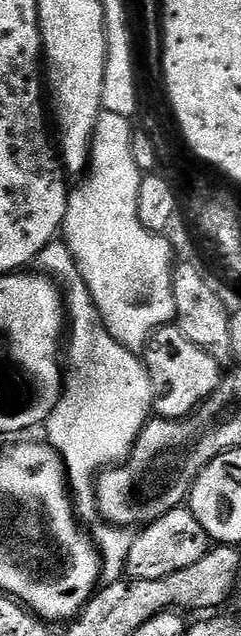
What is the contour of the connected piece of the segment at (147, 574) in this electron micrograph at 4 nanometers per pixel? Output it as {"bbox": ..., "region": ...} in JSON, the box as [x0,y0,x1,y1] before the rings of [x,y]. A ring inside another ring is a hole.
{"bbox":[127,505,213,581],"region":[[[187,505],[174,507],[165,513],[165,517],[157,517],[157,521],[146,524],[138,534],[129,545],[127,575],[141,581],[157,581],[161,577],[169,577],[169,573],[181,573],[181,569],[197,565],[197,561],[201,561],[213,546],[213,540],[205,533],[201,521],[197,521]]]}

